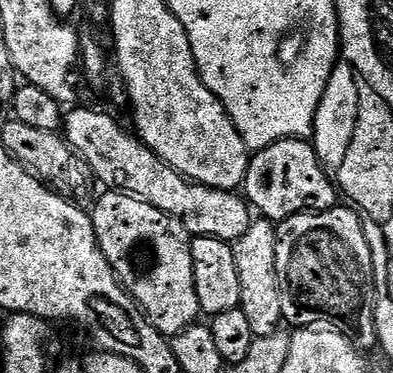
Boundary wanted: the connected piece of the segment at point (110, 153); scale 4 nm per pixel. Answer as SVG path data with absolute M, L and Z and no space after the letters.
M72 107L66 113L61 135L77 155L89 162L96 181L104 189L122 190L128 196L136 196L149 206L174 216L192 237L212 236L234 242L247 233L253 223L253 212L238 191L226 192L188 180L172 170L138 135L129 136L123 132L122 126L109 113L79 107Z

